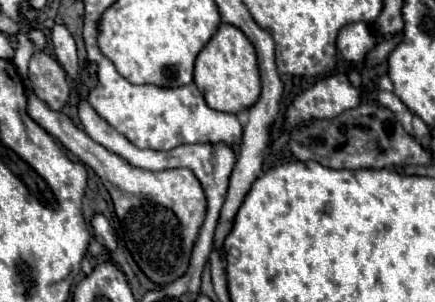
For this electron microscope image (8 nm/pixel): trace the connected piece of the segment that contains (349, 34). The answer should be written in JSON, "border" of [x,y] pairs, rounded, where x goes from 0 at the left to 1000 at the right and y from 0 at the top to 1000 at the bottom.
{"border":[[[839,73],[802,79],[779,106],[775,159],[779,159],[779,172],[789,179],[793,199],[825,212],[825,205],[839,199],[844,172],[853,172],[862,159],[857,99]]]}

